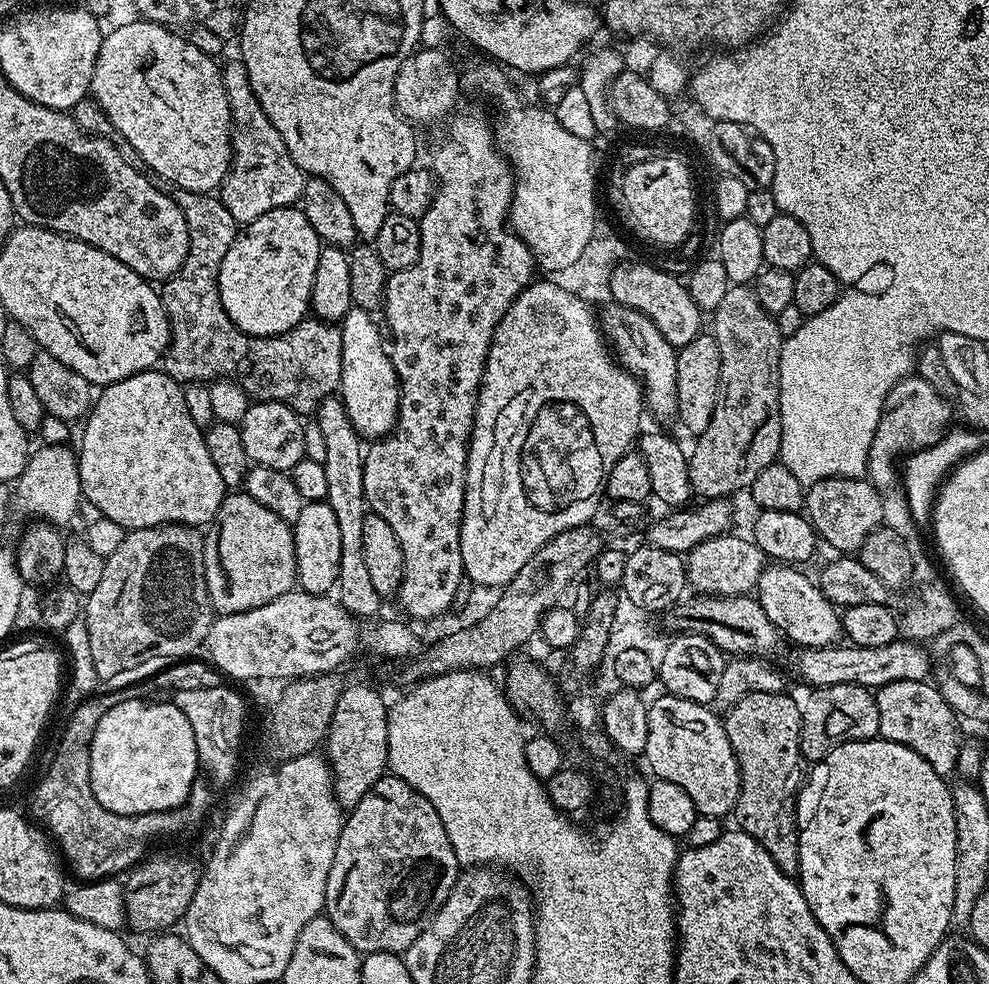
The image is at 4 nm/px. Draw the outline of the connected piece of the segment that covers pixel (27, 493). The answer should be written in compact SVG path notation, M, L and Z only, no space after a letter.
M44 444L33 451L28 458L24 472L14 482L14 504L21 508L28 518L65 526L76 516L82 505L80 491L80 461L68 444Z

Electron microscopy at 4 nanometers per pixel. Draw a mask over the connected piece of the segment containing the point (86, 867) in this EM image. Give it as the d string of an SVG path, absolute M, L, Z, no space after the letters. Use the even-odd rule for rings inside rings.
M57 762L50 764L48 773L41 778L32 796L31 815L54 841L67 871L71 875L73 872L77 881L91 882L119 877L122 864L130 870L130 862L139 864L145 853L153 847L150 838L162 842L162 832L158 830L160 824L152 824L154 818L158 818L158 812L126 816L122 822L117 822L118 817L110 810L102 810L102 805L94 798L90 786L90 768L86 768L84 780L74 782L68 768ZM76 784L82 784L82 790Z

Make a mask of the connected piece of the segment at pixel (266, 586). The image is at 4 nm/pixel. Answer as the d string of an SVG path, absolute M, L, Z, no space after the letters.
M236 490L225 495L212 530L212 533L207 533L204 542L204 573L210 602L217 613L229 616L235 612L254 610L258 606L266 606L266 602L274 602L274 598L282 598L282 594L297 587L292 525L278 518L274 510L266 510L262 502L254 502L247 492Z

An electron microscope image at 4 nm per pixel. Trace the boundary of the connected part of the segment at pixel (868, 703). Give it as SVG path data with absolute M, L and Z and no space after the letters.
M835 684L809 691L800 709L800 755L805 761L823 761L838 746L880 736L876 697L869 689L853 684Z

